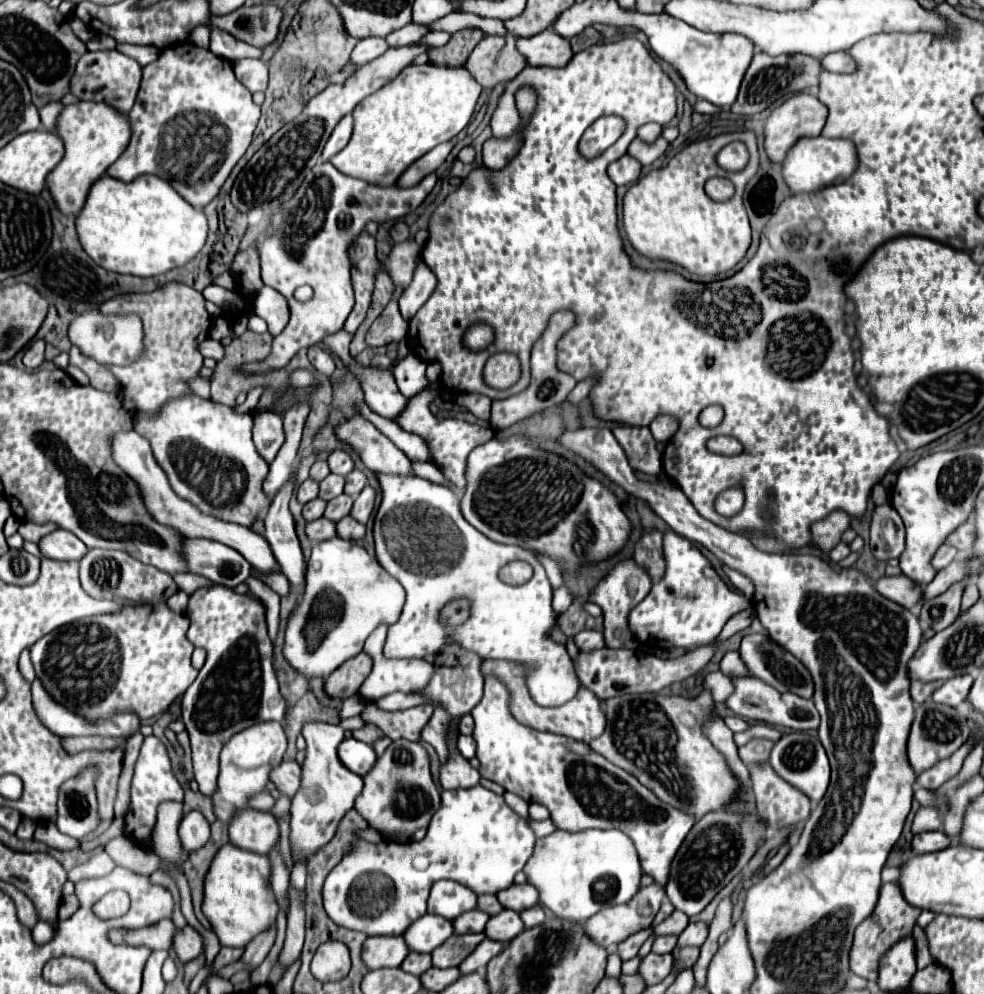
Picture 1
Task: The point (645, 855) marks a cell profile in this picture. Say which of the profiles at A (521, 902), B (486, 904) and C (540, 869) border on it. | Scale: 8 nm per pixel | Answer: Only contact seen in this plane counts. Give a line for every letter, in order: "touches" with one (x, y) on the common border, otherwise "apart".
A: apart
B: apart
C: touches (609, 829)

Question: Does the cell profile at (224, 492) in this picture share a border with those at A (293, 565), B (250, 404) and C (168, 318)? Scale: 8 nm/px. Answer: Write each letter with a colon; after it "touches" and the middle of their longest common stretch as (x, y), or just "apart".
A: touches (270, 504)
B: touches (241, 412)
C: touches (163, 406)

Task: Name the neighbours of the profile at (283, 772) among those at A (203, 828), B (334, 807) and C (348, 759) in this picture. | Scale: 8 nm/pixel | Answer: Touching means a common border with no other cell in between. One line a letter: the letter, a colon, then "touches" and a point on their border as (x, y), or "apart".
A: apart
B: touches (300, 783)
C: apart

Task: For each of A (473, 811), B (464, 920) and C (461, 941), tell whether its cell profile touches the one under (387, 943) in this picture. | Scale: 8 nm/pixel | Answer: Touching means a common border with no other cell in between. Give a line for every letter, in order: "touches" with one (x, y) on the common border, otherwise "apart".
A: touches (387, 934)
B: apart
C: apart

